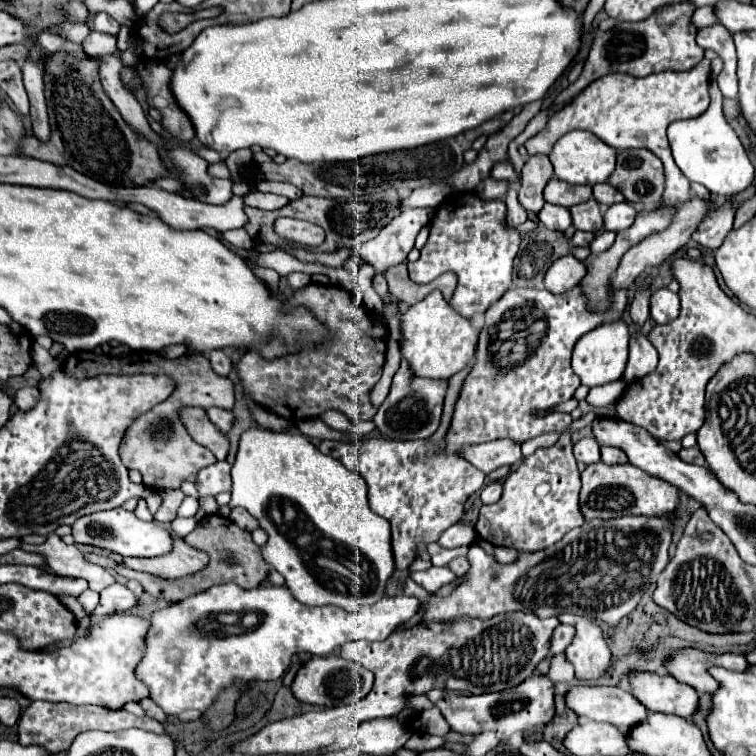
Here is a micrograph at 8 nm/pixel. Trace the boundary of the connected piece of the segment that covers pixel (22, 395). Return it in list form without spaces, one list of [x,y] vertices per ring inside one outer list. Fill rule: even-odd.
[[[23,387],[15,395],[15,403],[17,403],[17,407],[21,411],[27,411],[27,409],[33,409],[33,405],[37,403],[37,397],[39,397],[39,389],[37,387]]]

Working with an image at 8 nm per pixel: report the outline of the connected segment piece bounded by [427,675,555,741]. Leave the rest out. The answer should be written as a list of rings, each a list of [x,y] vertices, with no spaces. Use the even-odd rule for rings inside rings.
[[[533,675],[525,679],[521,685],[497,693],[485,693],[485,695],[461,695],[455,691],[445,689],[431,689],[427,693],[429,701],[443,713],[447,723],[457,733],[483,733],[483,731],[495,731],[499,741],[505,741],[509,735],[517,731],[537,731],[549,723],[549,719],[555,713],[553,705],[553,683],[549,677]]]

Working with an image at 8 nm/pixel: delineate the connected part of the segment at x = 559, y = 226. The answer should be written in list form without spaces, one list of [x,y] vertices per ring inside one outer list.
[[[545,203],[545,207],[539,211],[539,221],[547,229],[553,229],[553,231],[569,229],[573,223],[569,209],[565,209],[561,205],[551,205],[551,203]]]

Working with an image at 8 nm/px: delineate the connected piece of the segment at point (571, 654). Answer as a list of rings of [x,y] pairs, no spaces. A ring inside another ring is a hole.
[[[561,613],[561,623],[575,627],[575,637],[565,649],[567,661],[575,667],[579,679],[595,679],[611,665],[611,651],[603,639],[601,629],[581,615]]]

